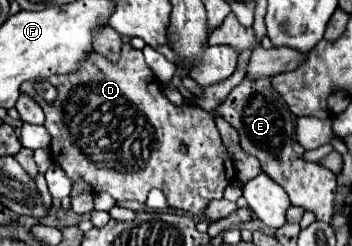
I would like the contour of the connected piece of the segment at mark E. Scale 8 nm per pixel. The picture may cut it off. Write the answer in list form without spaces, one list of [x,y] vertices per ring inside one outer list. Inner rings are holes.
[[[268,77],[244,79],[242,85],[232,89],[218,113],[238,131],[240,147],[244,153],[254,155],[262,171],[268,173],[290,197],[292,205],[314,211],[316,219],[332,221],[336,213],[336,175],[322,167],[322,163],[304,161],[306,149],[296,141],[296,115],[290,113],[286,101],[272,87]]]

